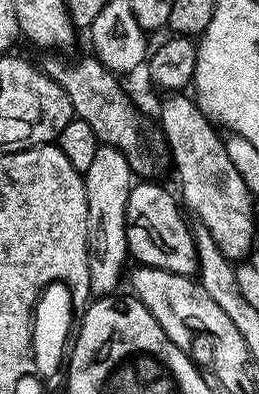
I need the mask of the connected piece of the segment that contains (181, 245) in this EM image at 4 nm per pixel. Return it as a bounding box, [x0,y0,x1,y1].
[126,179,198,277]

